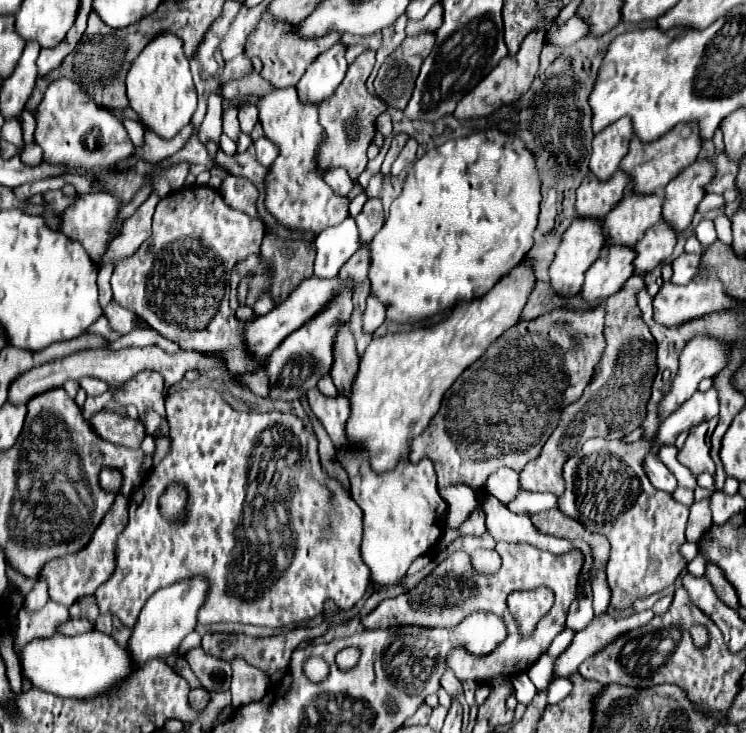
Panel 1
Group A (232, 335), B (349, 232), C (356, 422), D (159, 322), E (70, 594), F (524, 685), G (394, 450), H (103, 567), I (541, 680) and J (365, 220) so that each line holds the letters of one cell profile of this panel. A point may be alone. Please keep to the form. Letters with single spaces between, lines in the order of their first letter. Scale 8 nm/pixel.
A D
B
C G
E H
F
I
J

